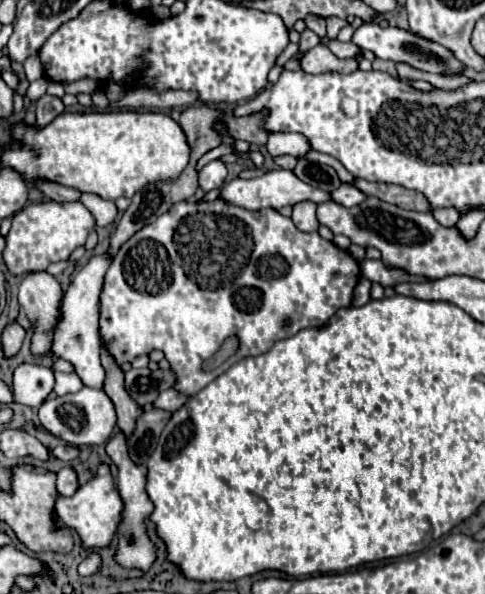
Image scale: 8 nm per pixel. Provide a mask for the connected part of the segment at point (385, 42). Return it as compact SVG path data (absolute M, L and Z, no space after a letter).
M363 23L355 35L353 35L353 43L359 45L361 49L373 51L375 57L379 59L389 59L393 63L407 63L419 71L427 71L427 73L437 73L437 75L459 75L465 71L465 65L453 55L453 51L449 51L447 47L441 47L439 43L433 43L429 39L421 39L419 35L413 35L407 29L399 29L399 27L379 27L377 23Z

